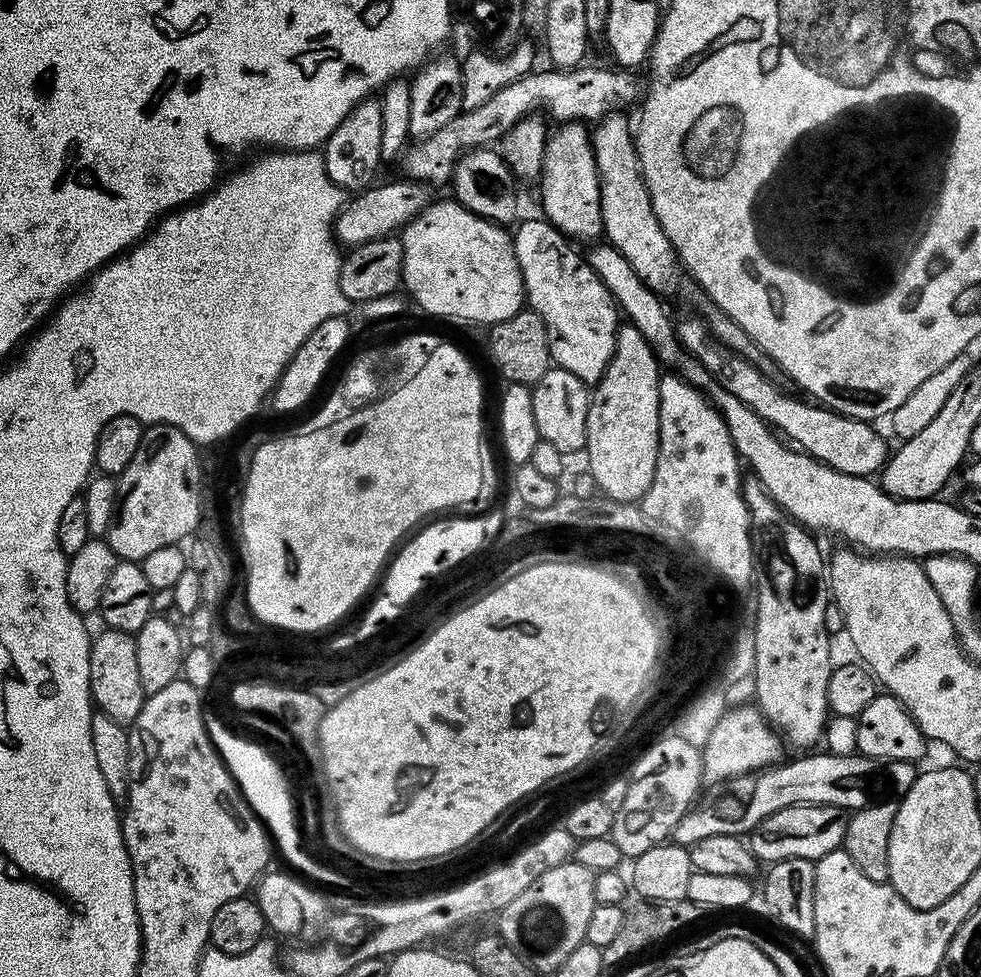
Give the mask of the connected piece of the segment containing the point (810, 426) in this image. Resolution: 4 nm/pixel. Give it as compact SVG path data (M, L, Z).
M688 316L685 320L677 319L674 325L681 346L709 371L713 380L720 383L730 394L734 394L738 401L764 420L769 428L801 452L842 474L872 478L884 467L890 455L890 447L888 448L887 442L872 429L875 427L869 421L844 416L827 406L817 406L812 402L806 404L794 396L780 392L780 386L761 374L753 361L732 352L727 346L713 339L703 319L695 320L694 317Z

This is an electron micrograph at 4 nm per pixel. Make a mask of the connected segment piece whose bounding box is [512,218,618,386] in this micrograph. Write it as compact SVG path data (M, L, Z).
M547 218L539 219L521 219L515 225L512 237L520 273L524 276L524 294L527 305L540 316L545 324L545 330L548 331L551 363L562 370L570 370L570 374L574 374L574 378L578 378L584 384L595 386L602 378L602 374L614 354L618 308L606 286L600 281L598 274L588 264L587 259L581 254L579 256L568 245L571 243L566 239L564 233L556 229Z

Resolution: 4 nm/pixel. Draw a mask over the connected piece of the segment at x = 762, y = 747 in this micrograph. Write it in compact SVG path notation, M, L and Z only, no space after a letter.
M747 702L729 707L716 718L710 731L712 733L709 734L708 741L702 744L703 779L705 781L732 780L735 776L744 775L747 777L749 774L763 770L781 759L781 733L769 724L759 707L753 706L751 703Z

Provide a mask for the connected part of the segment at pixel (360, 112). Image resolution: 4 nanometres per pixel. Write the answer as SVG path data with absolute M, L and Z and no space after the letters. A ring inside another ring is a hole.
M376 98L363 100L361 104L357 104L346 118L342 118L342 122L334 130L334 134L330 134L330 138L324 141L322 145L322 155L324 157L324 165L327 173L332 181L341 188L358 192L369 187L375 176L379 166L382 154L384 152L384 112L380 109L380 104Z

